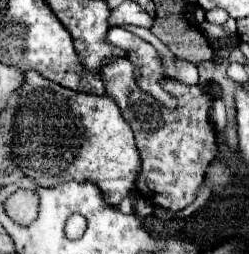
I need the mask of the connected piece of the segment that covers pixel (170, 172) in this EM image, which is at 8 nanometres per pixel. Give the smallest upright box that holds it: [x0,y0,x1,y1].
[99,57,217,211]

